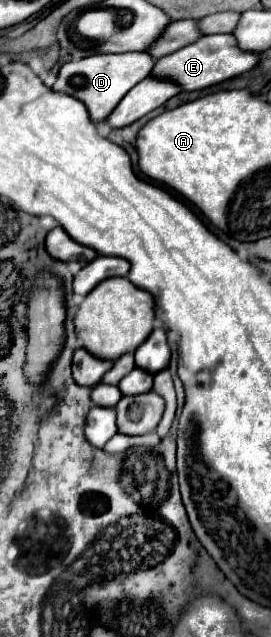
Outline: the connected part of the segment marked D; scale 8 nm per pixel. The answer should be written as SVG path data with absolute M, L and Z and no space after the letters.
M147 52L93 54L93 56L87 56L81 60L69 60L59 68L57 82L53 84L53 90L81 100L89 112L89 118L93 122L101 122L111 114L111 110L115 110L119 100L135 84L139 84L139 80L149 76L153 64L155 64L155 58L151 58L151 54L147 54Z

